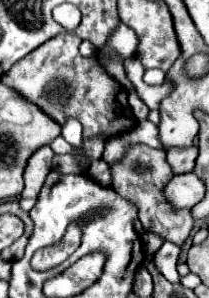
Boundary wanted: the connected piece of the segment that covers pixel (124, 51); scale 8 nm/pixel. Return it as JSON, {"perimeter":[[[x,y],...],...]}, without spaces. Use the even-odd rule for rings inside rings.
{"perimeter":[[[119,22],[119,28],[115,28],[115,32],[111,34],[111,40],[107,40],[107,46],[111,46],[113,52],[119,52],[119,56],[123,56],[123,60],[127,60],[137,50],[137,36],[131,28],[127,28],[123,22]]]}

